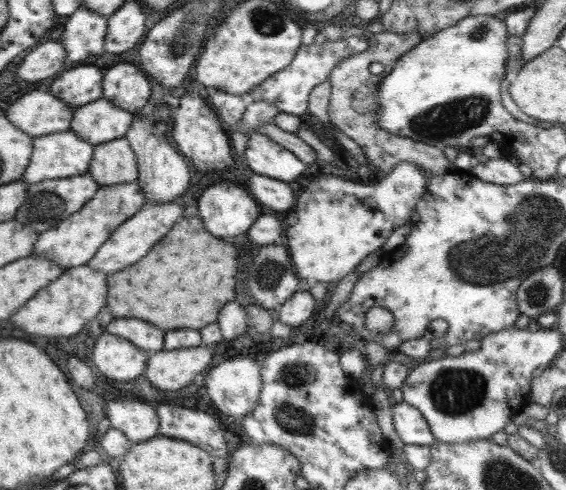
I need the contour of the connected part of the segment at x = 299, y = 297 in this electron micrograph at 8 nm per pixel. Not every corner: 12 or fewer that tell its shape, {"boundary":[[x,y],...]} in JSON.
{"boundary":[[297,291],[279,308],[276,318],[295,328],[317,306],[308,291]]}

